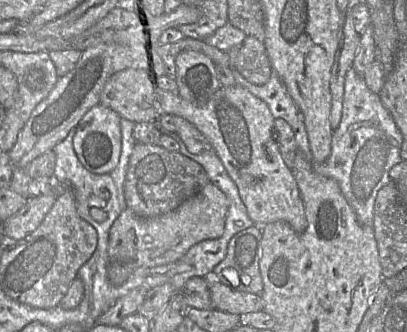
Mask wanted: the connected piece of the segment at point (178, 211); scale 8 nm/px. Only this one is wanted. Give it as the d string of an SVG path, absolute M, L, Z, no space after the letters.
M211 181L198 194L166 214L142 217L126 207L109 231L109 282L114 286L120 286L138 267L154 267L175 262L196 243L221 237L225 229L227 212L226 195Z

